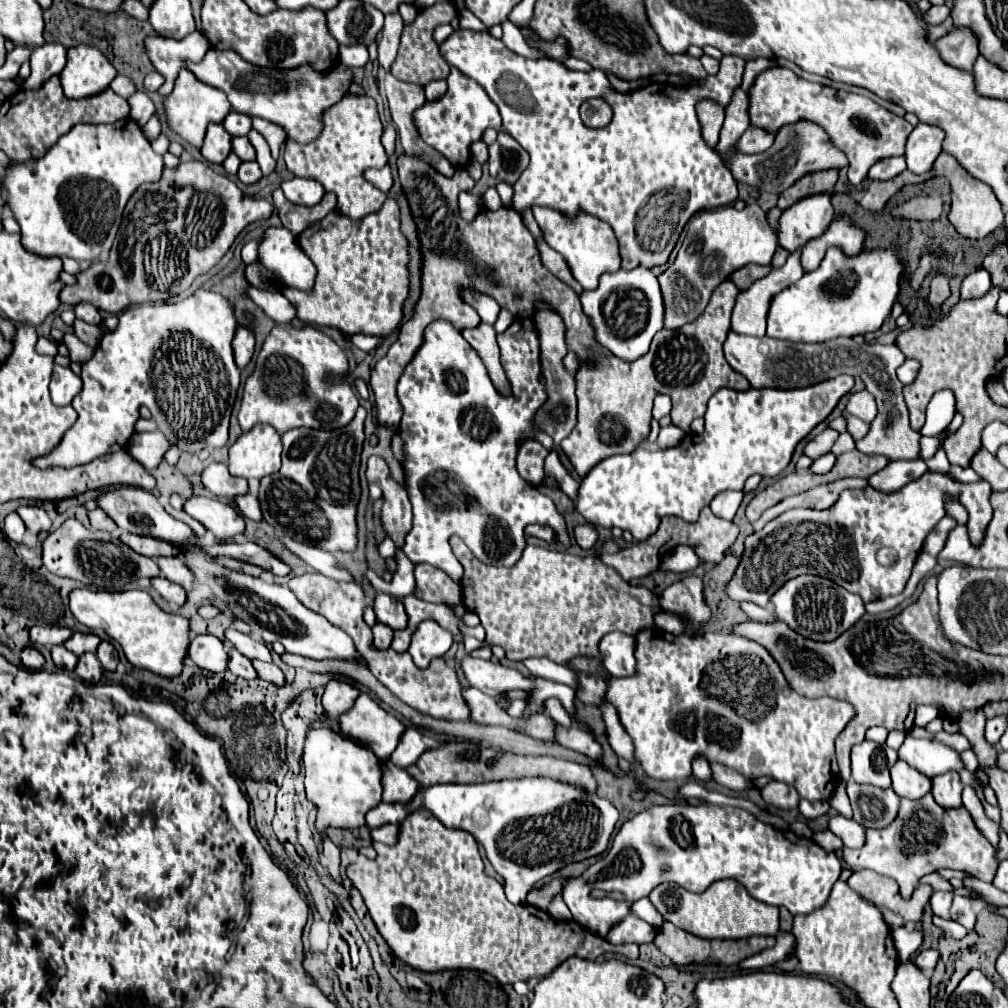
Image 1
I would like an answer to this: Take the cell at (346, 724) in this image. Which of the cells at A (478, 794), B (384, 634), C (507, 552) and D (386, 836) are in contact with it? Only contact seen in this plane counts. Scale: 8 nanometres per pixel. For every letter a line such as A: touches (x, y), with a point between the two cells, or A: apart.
A: apart
B: apart
C: apart
D: apart

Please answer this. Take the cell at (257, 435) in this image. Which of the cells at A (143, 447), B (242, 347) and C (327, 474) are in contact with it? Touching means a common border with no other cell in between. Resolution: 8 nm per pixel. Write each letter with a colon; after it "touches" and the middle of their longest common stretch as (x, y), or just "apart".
A: apart
B: apart
C: touches (279, 468)

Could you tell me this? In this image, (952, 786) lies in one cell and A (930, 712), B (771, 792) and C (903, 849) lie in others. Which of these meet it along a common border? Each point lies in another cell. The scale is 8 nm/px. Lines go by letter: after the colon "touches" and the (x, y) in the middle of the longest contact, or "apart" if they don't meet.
A: apart
B: apart
C: touches (942, 805)

